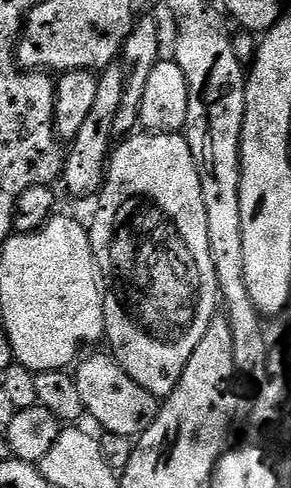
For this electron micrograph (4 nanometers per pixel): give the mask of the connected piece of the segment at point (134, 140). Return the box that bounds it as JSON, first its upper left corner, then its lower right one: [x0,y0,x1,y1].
[87,131,219,397]

